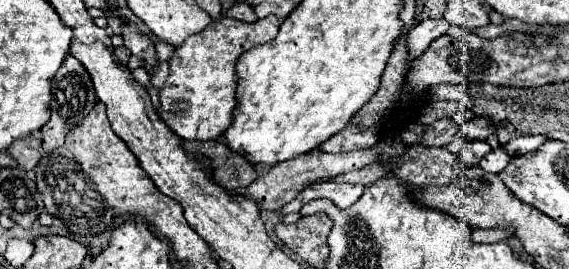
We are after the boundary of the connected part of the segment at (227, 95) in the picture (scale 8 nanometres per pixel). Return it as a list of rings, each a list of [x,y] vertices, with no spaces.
[[[222,16],[220,20],[212,22],[206,30],[190,36],[174,50],[174,56],[170,58],[170,74],[160,90],[160,120],[166,122],[166,126],[178,134],[184,140],[218,140],[224,134],[224,128],[232,122],[232,110],[236,108],[236,60],[250,48],[266,44],[268,40],[278,36],[278,18],[268,16],[264,20],[258,20],[254,24],[246,24],[240,20],[232,20],[228,16]]]

